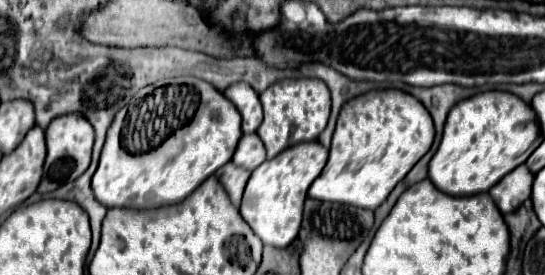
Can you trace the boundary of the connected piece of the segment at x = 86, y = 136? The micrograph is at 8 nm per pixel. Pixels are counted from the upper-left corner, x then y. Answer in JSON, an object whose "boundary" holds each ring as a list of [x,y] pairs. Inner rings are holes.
{"boundary":[[[66,113],[66,115],[56,117],[48,125],[46,143],[48,143],[48,157],[46,157],[44,177],[42,177],[42,183],[38,187],[38,193],[54,191],[64,183],[74,181],[76,177],[80,177],[88,169],[90,155],[92,155],[92,145],[94,145],[94,129],[82,113]]]}

